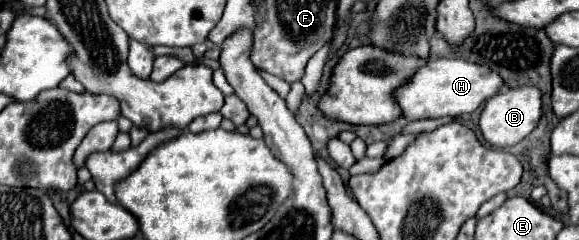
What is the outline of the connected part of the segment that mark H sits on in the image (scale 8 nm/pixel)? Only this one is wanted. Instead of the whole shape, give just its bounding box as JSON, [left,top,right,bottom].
[392,54,502,122]

